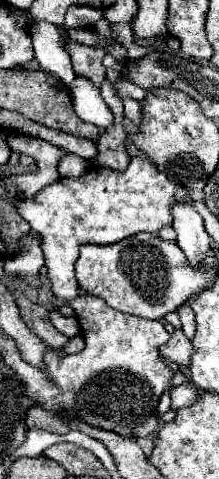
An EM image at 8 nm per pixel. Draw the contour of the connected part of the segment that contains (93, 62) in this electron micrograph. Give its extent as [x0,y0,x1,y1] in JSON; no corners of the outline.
[58,26,126,86]

